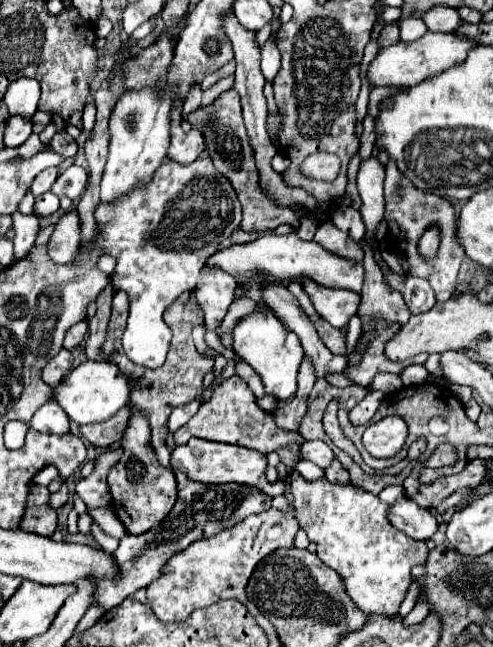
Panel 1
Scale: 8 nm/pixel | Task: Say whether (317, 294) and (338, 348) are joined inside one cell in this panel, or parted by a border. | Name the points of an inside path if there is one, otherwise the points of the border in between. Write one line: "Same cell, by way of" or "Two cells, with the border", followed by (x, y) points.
Two cells, with the border (314, 314), (320, 315), (324, 320), (326, 320), (328, 324), (331, 324), (334, 328), (347, 327)

